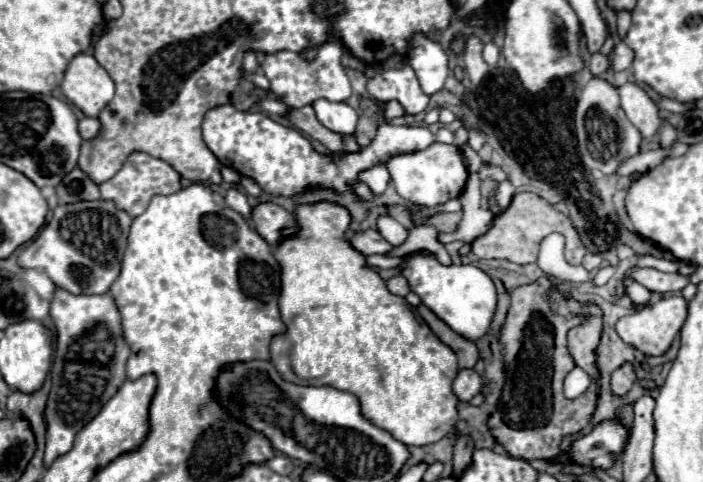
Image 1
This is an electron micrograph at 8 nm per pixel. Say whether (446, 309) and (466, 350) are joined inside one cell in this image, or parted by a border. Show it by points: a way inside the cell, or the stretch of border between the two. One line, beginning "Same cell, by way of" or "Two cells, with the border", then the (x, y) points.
Two cells, with the border (422, 303), (434, 312), (440, 320), (448, 324), (454, 332), (464, 336), (464, 338), (468, 338), (468, 340), (478, 342)

